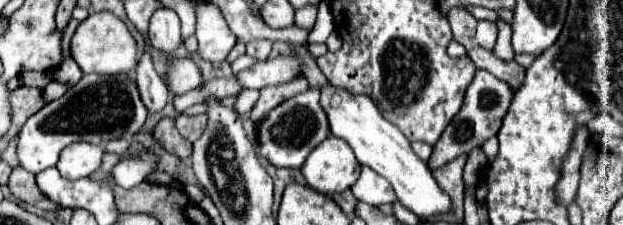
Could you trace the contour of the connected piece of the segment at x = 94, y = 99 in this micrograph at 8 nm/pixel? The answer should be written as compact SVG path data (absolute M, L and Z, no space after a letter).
M87 74L83 76L71 90L49 102L43 110L33 114L23 130L19 132L17 156L19 166L23 166L31 174L39 174L45 168L51 168L59 160L59 152L73 142L91 142L97 146L107 144L113 138L121 138L125 132L135 134L147 116L147 108L139 98L139 90L135 82L131 82L125 74L119 76L99 76Z

